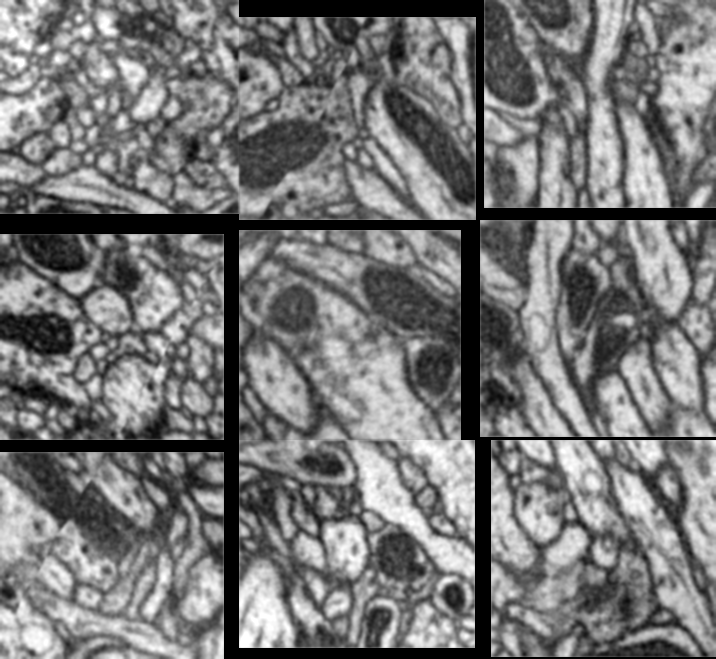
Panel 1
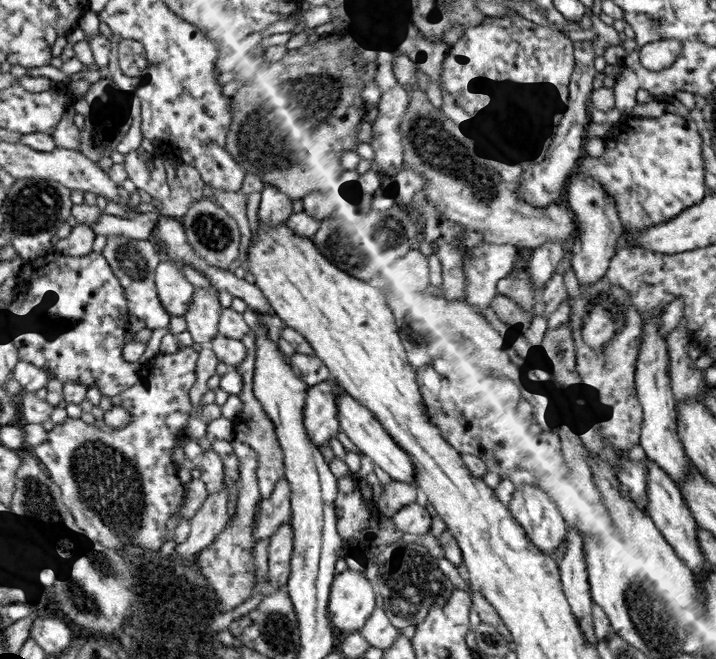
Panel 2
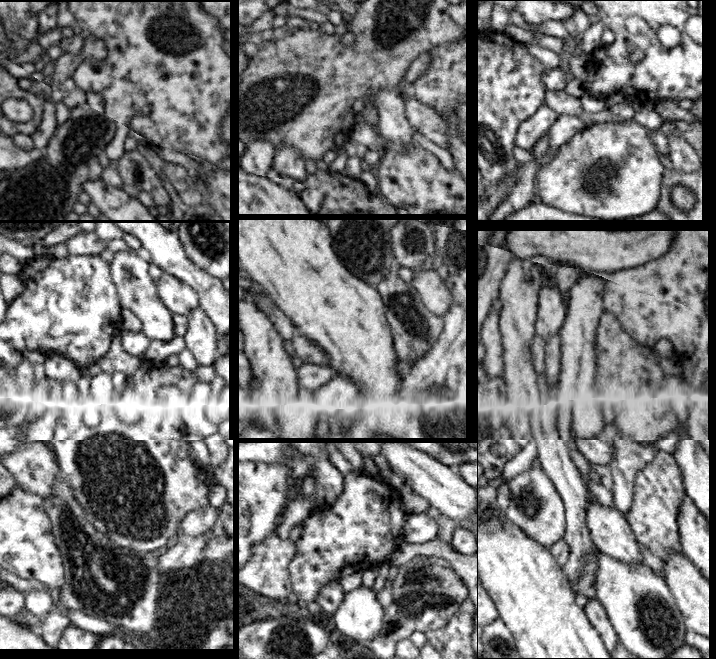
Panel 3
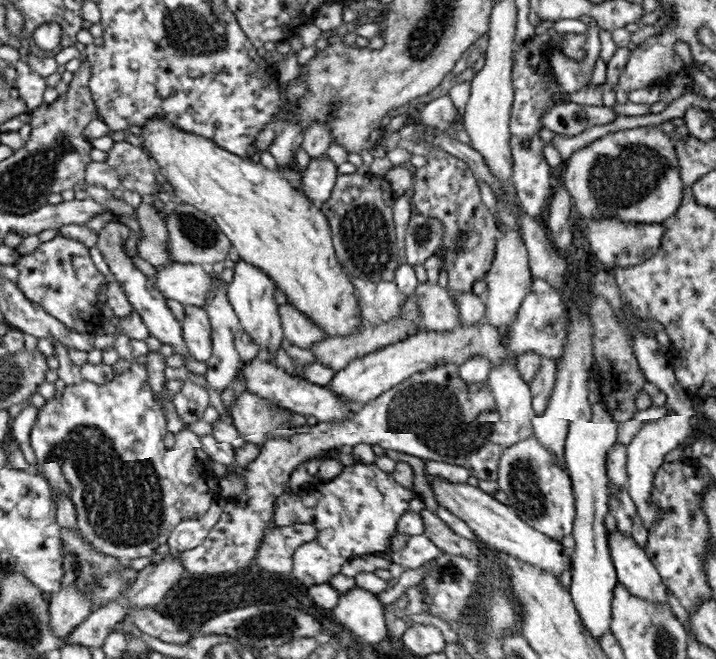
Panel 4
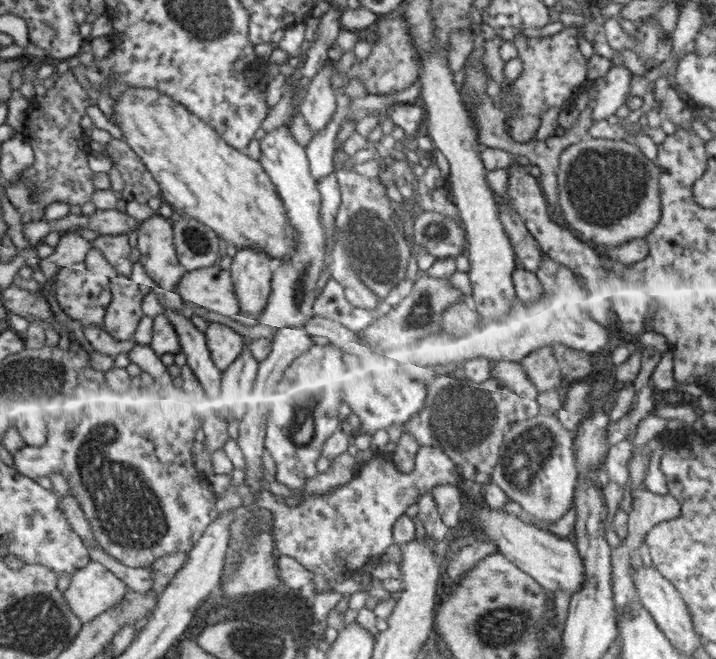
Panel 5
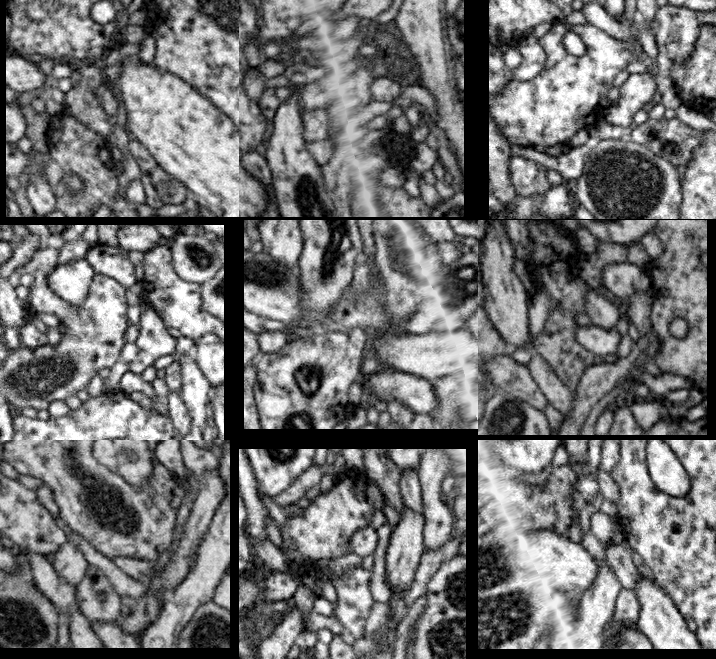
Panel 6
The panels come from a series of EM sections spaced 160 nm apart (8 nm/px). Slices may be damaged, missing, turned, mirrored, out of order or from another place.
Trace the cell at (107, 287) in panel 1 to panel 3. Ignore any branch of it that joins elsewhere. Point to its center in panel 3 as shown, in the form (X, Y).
(181, 297)

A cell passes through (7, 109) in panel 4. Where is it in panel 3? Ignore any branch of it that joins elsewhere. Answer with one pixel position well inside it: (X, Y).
(1, 86)

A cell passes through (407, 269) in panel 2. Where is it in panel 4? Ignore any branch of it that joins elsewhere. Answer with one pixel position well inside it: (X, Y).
(436, 310)

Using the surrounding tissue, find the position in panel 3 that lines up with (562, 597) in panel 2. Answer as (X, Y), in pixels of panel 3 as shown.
(561, 587)

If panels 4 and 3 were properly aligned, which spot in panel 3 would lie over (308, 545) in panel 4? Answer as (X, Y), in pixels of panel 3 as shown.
(313, 563)

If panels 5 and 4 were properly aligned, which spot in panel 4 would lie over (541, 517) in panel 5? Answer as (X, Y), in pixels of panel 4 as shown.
(543, 519)

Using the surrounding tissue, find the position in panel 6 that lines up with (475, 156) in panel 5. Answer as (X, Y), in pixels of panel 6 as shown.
(501, 152)

